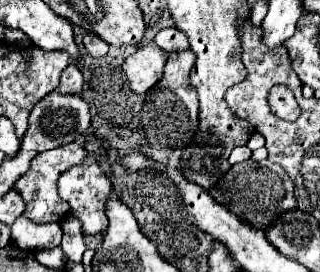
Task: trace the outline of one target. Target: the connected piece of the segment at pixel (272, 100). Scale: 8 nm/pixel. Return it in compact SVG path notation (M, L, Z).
M284 85L274 86L268 96L271 111L281 119L294 121L298 117L298 105L292 97L292 91Z

